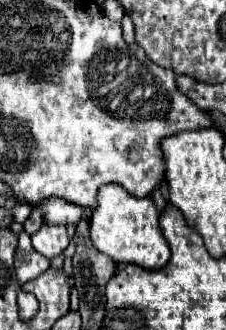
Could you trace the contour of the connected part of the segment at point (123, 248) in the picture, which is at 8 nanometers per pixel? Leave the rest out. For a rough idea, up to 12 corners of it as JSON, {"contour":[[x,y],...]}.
{"contour":[[116,184],[98,192],[90,238],[120,264],[170,260],[160,212]]}

